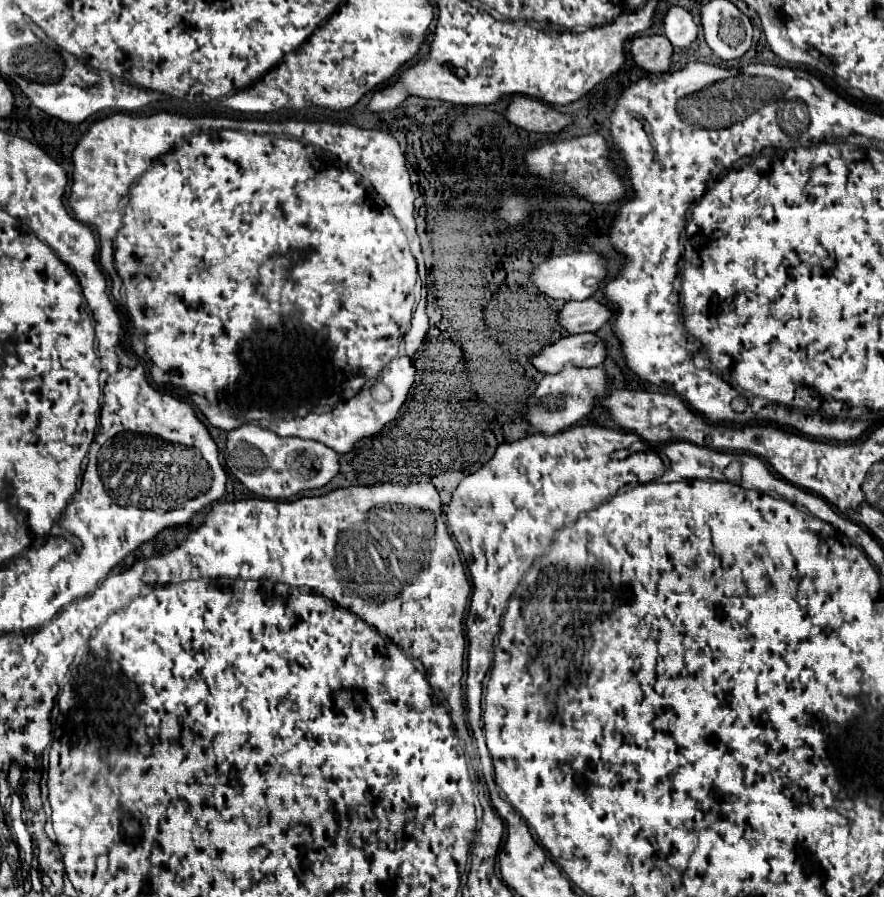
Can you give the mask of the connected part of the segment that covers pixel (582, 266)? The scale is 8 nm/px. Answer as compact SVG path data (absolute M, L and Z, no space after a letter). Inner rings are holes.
M570 253L570 255L550 257L548 261L540 263L536 269L530 271L530 281L542 295L564 301L588 299L598 289L598 281L602 281L604 277L606 277L606 263L596 253Z

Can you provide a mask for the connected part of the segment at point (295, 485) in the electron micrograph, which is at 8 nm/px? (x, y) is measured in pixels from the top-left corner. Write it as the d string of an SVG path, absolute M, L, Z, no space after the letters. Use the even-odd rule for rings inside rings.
M244 423L228 433L224 461L230 473L234 473L252 493L266 499L290 499L302 489L324 487L340 469L338 453L326 445L296 437L282 439L270 429L262 429L254 423Z

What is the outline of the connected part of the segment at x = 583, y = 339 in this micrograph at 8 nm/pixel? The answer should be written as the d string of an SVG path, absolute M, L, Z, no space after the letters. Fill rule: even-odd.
M594 333L568 335L552 345L546 345L540 355L532 357L532 365L544 373L558 373L564 365L574 367L598 367L606 357L604 343Z

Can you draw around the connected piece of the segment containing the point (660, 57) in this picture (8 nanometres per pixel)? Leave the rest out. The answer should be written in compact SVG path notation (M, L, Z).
M664 35L636 37L630 41L630 55L638 67L650 73L664 73L670 69L672 45Z

